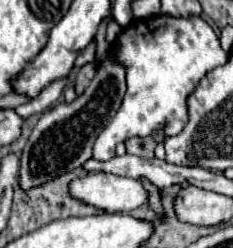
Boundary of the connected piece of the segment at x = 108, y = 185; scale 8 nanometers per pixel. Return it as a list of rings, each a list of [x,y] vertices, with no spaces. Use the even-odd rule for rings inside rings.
[[[88,172],[68,184],[68,194],[80,204],[106,212],[132,212],[148,202],[150,194],[138,178],[106,172]]]

